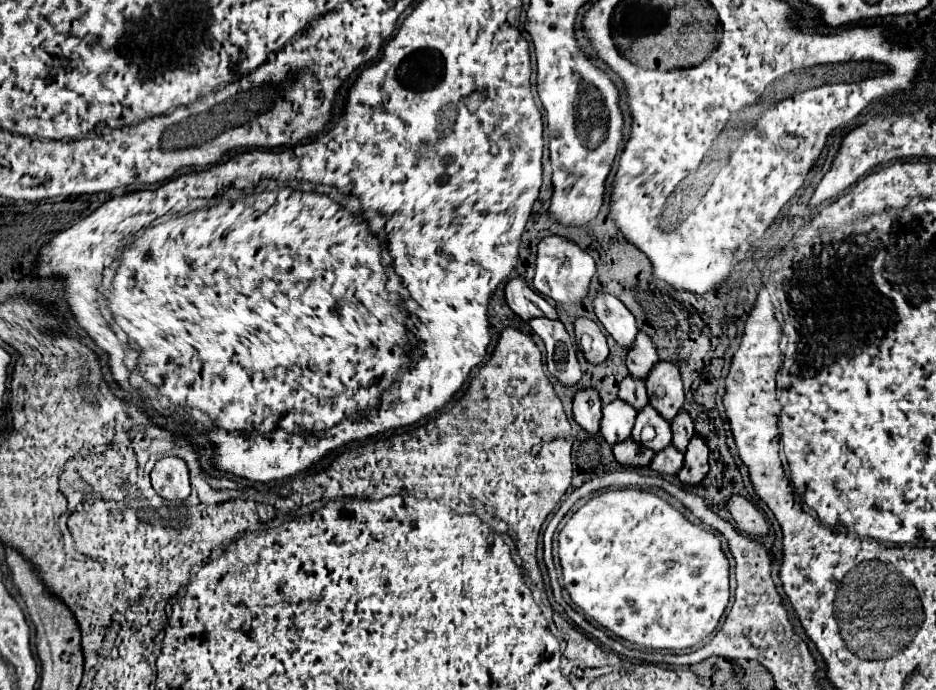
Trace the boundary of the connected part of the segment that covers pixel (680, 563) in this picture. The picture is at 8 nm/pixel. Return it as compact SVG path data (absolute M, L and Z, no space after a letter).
M614 489L614 491L604 491L596 497L592 497L586 505L582 505L564 525L564 529L560 531L558 537L558 555L560 555L560 565L562 565L562 575L564 575L564 587L570 593L570 599L596 623L600 623L604 629L612 631L614 635L618 635L620 639L626 639L634 645L642 645L648 649L690 649L696 643L704 641L718 625L726 605L728 605L728 559L722 553L720 547L720 539L700 527L696 527L694 523L690 523L684 515L680 515L674 507L670 507L664 499L646 493L646 491L638 491L638 489Z

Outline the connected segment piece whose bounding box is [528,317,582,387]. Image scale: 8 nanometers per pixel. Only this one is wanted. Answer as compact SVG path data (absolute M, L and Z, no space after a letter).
M536 317L528 321L532 331L544 341L546 345L546 365L550 375L566 385L566 387L574 387L582 373L580 373L580 365L576 359L576 349L570 341L570 335L566 333L564 325L560 321L550 321L544 317Z

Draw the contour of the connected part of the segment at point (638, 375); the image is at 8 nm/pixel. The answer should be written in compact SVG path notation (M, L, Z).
M638 333L638 341L634 343L634 349L630 349L626 357L630 375L634 379L646 379L656 363L658 363L658 355L654 345L650 345L650 337L646 333Z

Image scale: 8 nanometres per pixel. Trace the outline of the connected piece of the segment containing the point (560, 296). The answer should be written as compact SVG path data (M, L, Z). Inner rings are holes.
M546 237L538 245L538 259L536 259L536 275L534 275L534 289L556 303L566 303L566 305L582 305L588 289L590 289L590 279L596 273L596 263L594 259L582 251L578 245L566 241L564 237ZM568 259L570 267L564 267L562 261Z

